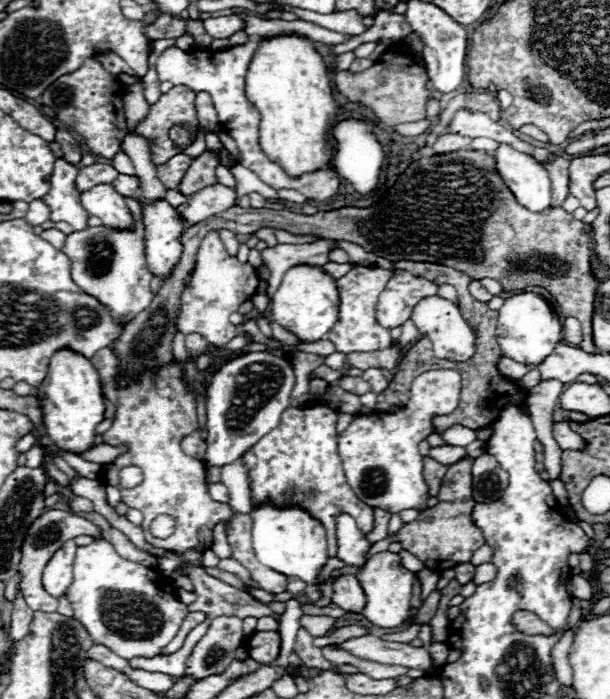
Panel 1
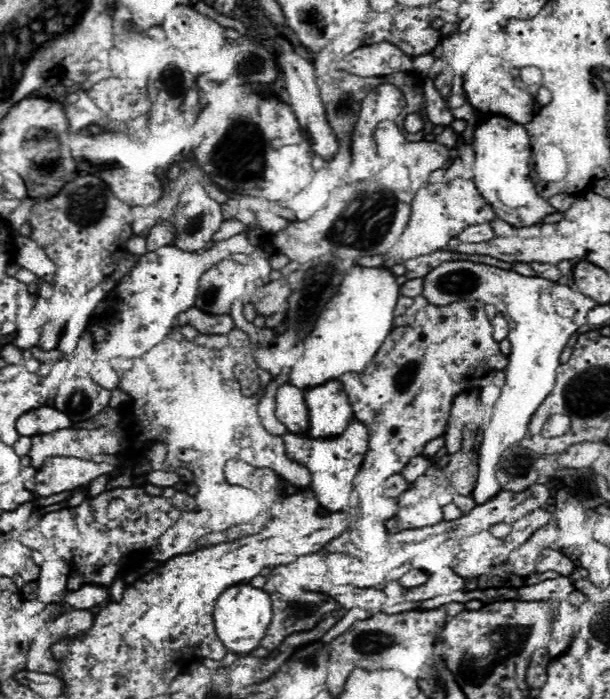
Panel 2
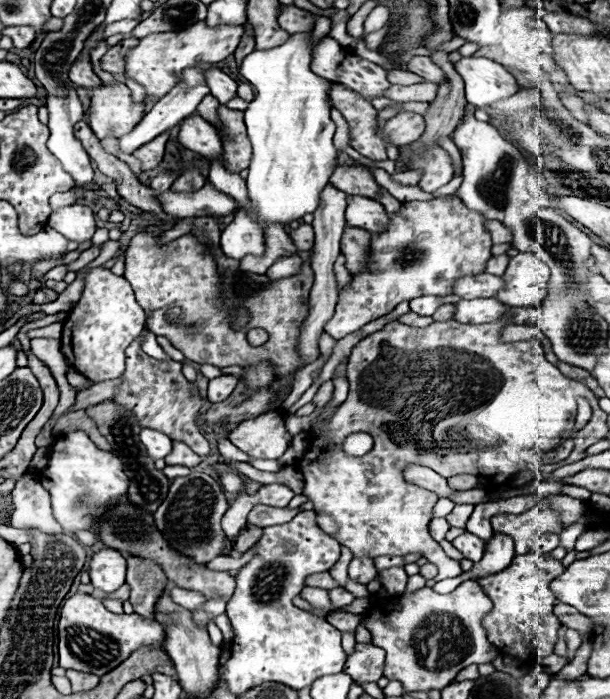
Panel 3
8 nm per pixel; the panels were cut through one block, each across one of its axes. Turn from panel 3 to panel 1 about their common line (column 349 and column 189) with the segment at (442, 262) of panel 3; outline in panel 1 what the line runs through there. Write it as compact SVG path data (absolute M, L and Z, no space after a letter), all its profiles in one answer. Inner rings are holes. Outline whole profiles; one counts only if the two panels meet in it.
M218 230L208 232L204 236L198 254L196 254L196 268L192 274L190 284L180 296L180 316L176 322L178 332L182 334L202 334L212 346L222 346L234 336L240 334L238 326L230 324L230 314L238 310L244 300L250 300L258 288L258 274L256 268L250 264L240 264L234 256L224 250Z

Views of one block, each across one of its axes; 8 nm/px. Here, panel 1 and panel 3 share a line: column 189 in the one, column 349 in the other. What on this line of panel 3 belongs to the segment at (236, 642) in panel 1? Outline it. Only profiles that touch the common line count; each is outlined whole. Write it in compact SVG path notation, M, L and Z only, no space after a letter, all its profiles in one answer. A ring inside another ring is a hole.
M356 644L354 654L346 660L344 672L352 676L354 682L376 682L382 678L384 670L384 650L372 644Z

